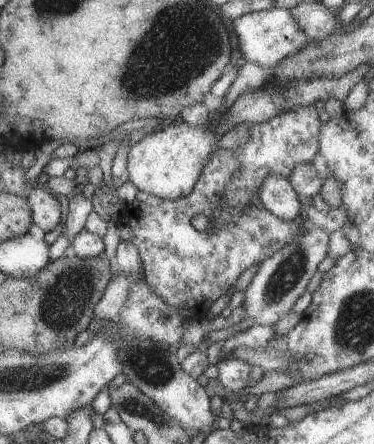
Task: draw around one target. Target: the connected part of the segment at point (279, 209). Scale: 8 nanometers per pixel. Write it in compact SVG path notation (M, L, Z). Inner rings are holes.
M268 175L262 183L258 198L261 205L280 219L296 219L302 214L300 198L286 177Z

